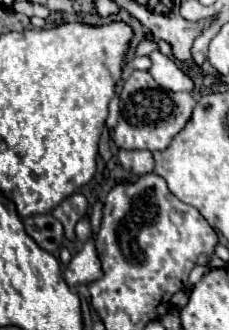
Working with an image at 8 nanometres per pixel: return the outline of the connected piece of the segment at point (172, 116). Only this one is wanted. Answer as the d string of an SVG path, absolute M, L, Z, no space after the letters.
M132 71L120 95L120 117L114 129L114 141L122 149L166 149L190 121L194 105L196 99L192 103L192 93L174 93L162 89L148 71Z

